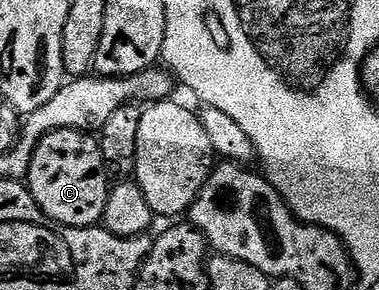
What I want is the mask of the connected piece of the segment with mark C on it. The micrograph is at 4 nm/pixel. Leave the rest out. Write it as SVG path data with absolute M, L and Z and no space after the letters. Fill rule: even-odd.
M56 130L43 136L31 156L27 185L38 208L53 222L61 226L98 225L104 219L111 189L100 141L84 130Z

